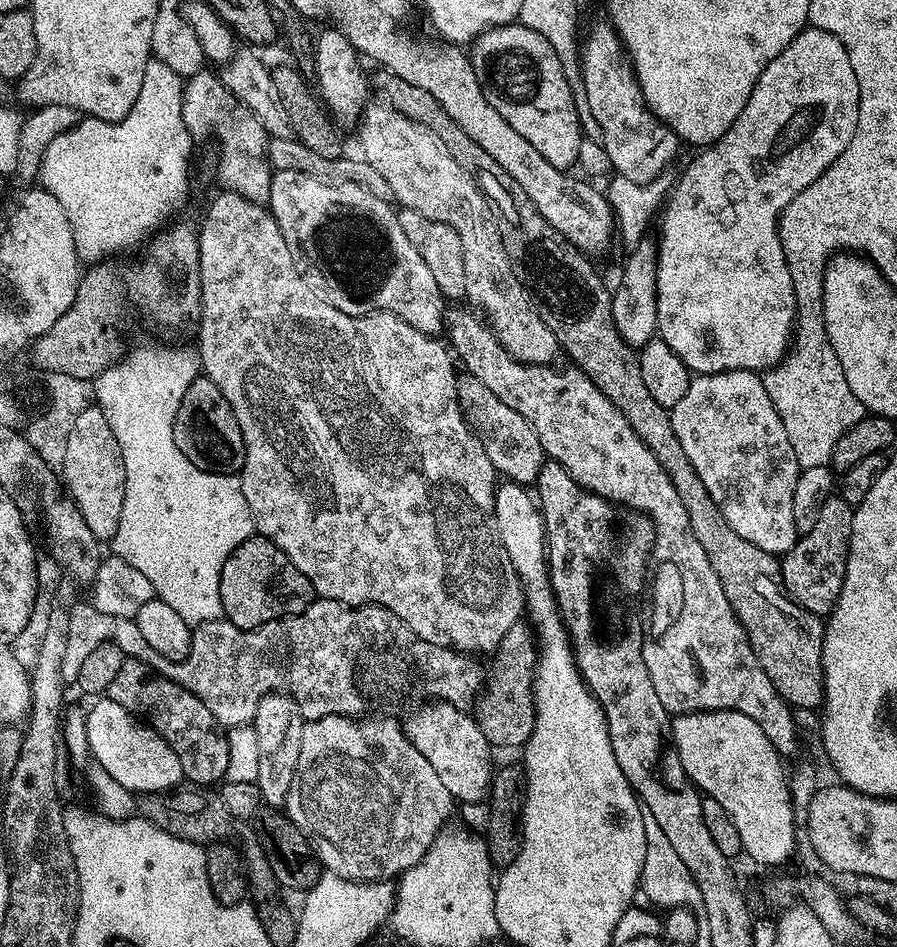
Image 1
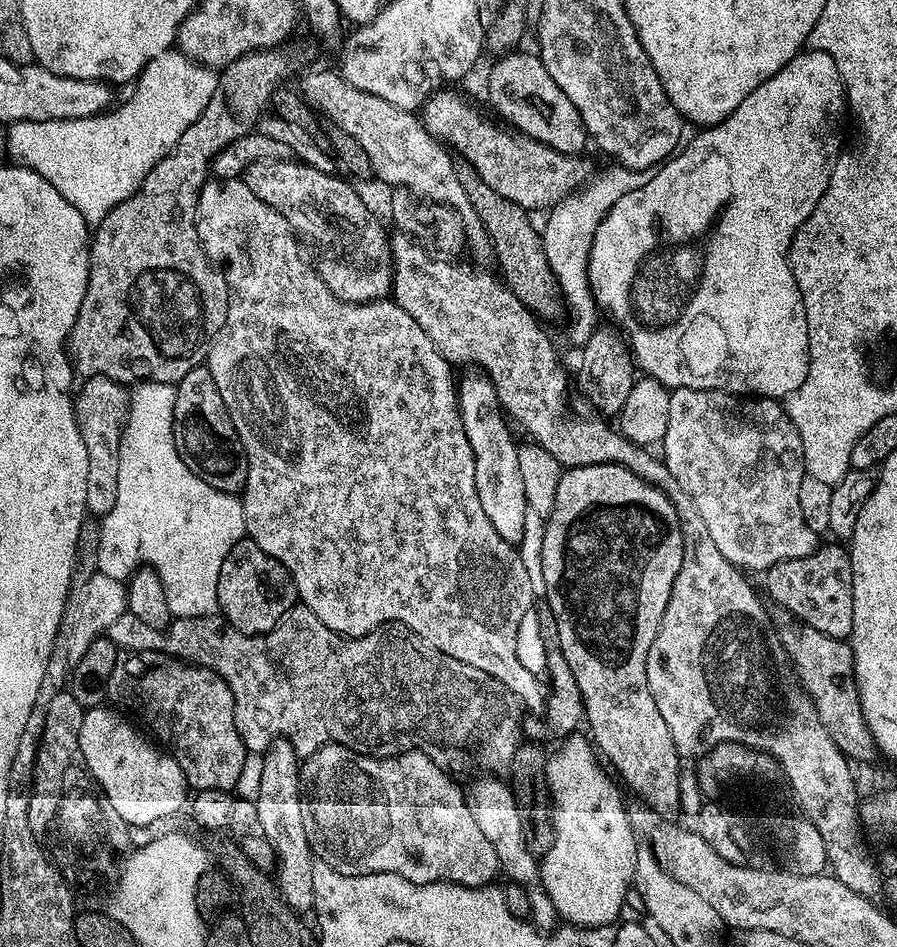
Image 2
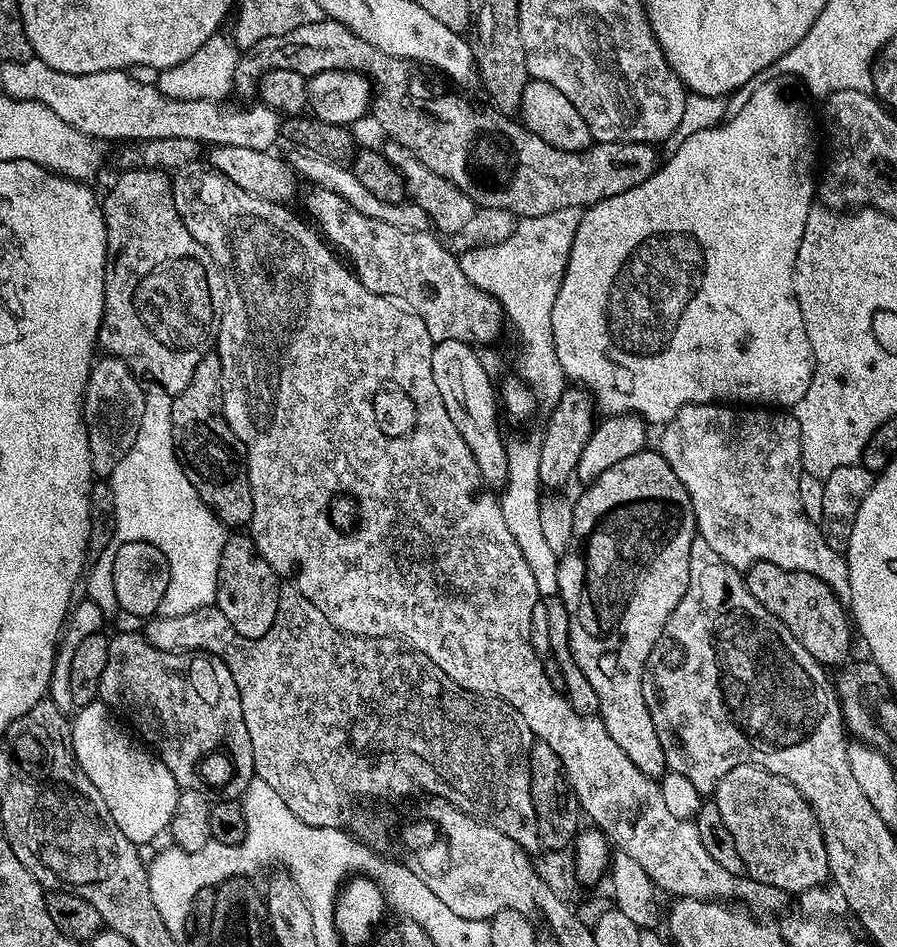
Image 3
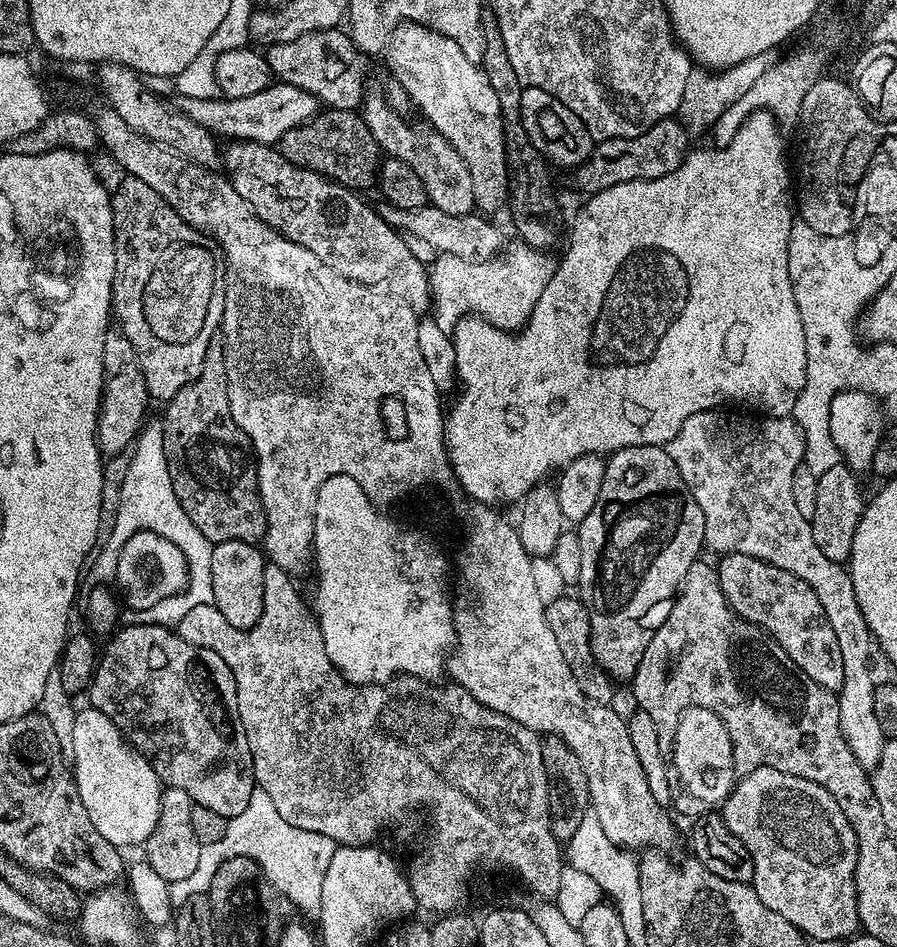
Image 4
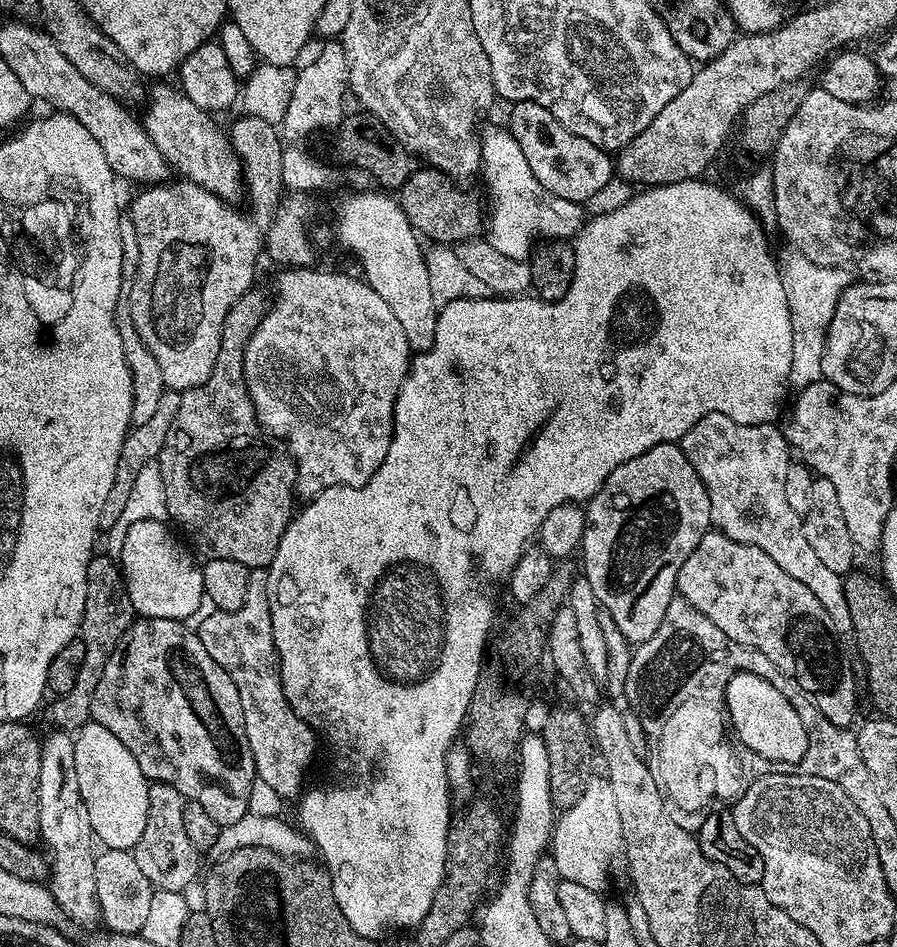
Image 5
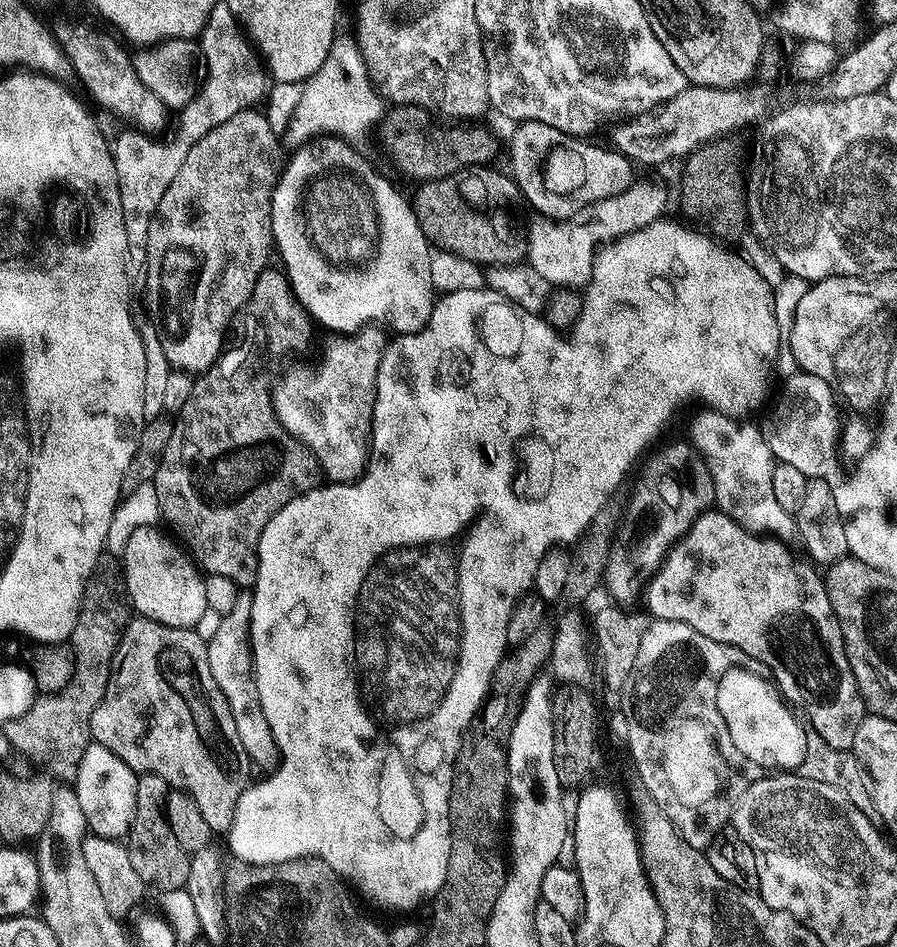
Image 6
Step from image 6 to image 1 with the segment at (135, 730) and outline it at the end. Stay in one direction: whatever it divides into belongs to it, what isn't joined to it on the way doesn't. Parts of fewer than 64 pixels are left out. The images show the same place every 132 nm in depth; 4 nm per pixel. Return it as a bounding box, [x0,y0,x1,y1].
[106,658,228,786]

